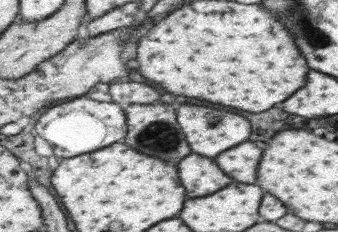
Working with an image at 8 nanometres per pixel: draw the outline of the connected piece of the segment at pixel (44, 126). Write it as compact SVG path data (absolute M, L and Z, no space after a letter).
M85 95L65 102L62 106L48 109L35 124L36 134L50 144L54 156L61 159L74 158L120 143L120 140L127 138L127 112L119 103L100 102Z

